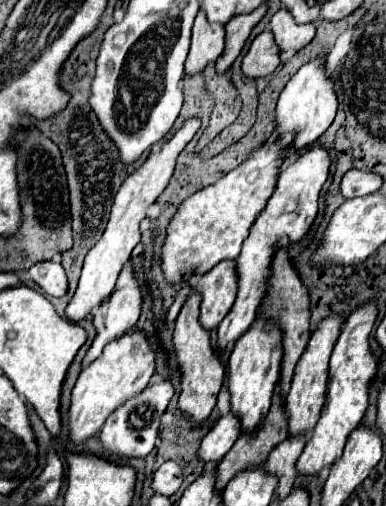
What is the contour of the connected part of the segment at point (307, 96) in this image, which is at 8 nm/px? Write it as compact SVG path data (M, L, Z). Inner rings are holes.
M313 58L307 64L303 64L297 74L287 82L285 90L279 96L277 102L277 134L293 132L295 142L291 148L305 148L313 144L333 122L337 112L337 96L333 90L333 80L327 74L325 58Z

